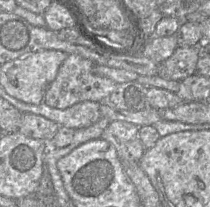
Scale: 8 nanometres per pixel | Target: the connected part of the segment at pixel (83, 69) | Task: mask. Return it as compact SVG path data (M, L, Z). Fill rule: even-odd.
M70 54L45 91L44 103L66 109L83 101L107 102L118 83L93 73L95 64L78 54Z

